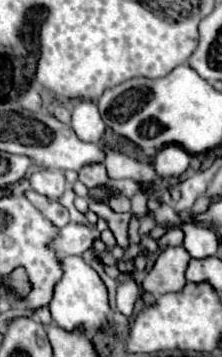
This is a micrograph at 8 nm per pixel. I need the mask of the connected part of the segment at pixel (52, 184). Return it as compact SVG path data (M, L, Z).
M60 169L34 171L30 175L30 183L32 183L34 191L38 191L40 195L46 195L46 197L52 197L52 199L58 199L66 189L66 177Z

